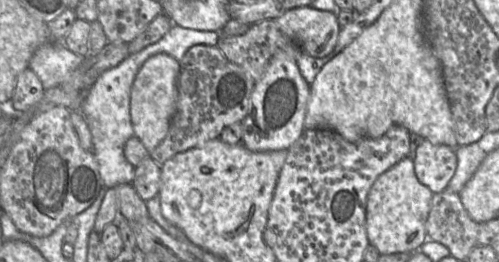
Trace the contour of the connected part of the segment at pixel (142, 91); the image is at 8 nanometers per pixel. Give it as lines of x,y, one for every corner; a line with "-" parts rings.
158,53
148,58
138,71
132,88
130,115
134,136
152,152
168,133
178,100
178,77
180,62
166,53

